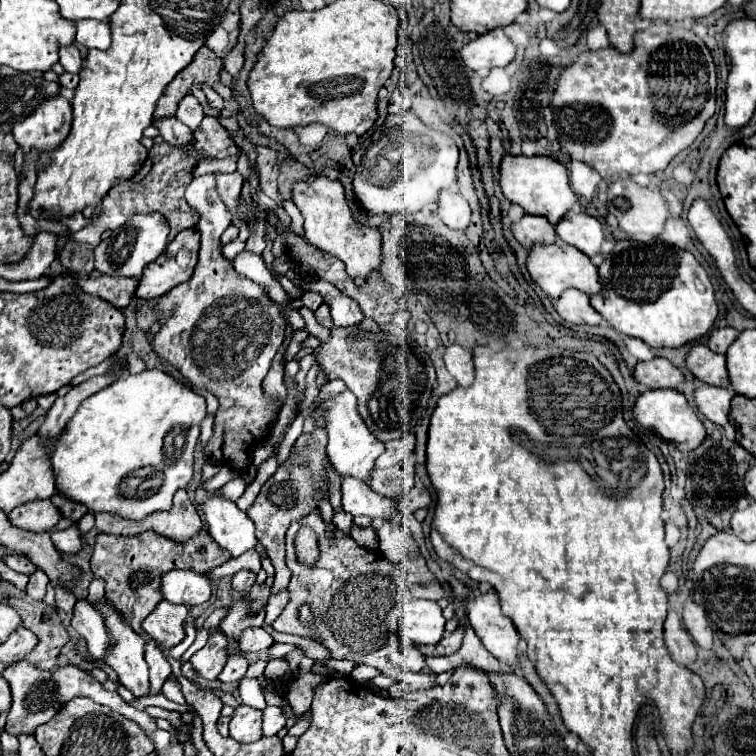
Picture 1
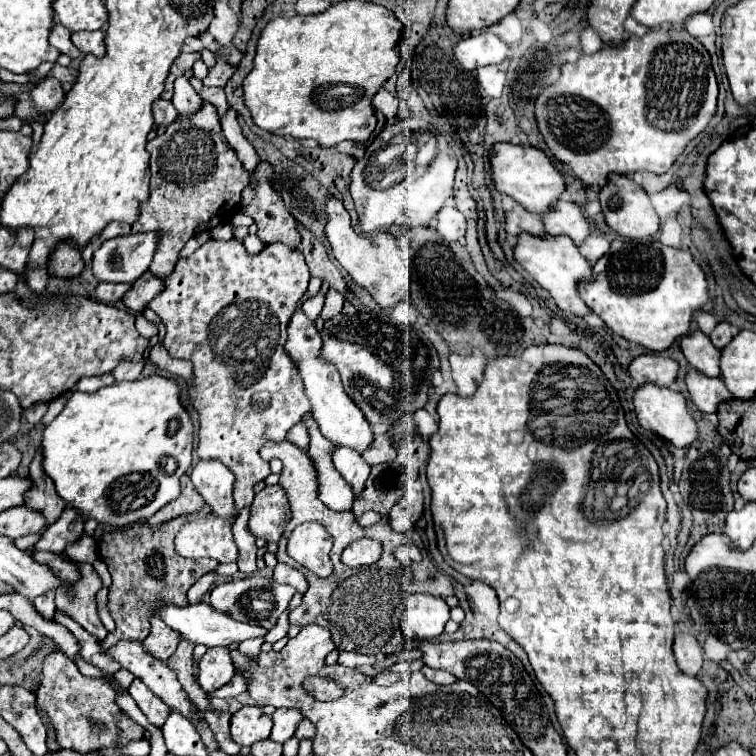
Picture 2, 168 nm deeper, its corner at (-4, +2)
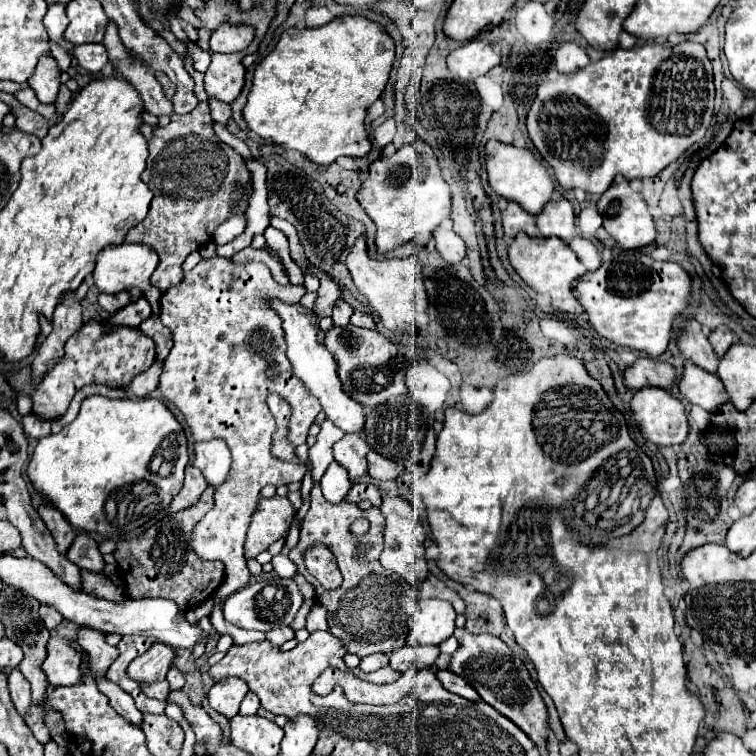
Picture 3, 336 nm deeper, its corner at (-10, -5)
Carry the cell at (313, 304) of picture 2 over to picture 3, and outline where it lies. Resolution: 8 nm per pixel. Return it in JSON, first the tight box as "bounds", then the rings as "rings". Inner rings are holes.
{"bounds":[312,267,342,317],"rings":[[[312,267],[312,271],[320,277],[322,285],[320,285],[320,291],[318,291],[318,303],[316,303],[316,311],[320,317],[326,317],[326,315],[332,315],[332,307],[334,303],[342,297],[340,293],[340,287],[336,281],[332,281],[332,277],[328,275],[322,275],[316,267]]]}

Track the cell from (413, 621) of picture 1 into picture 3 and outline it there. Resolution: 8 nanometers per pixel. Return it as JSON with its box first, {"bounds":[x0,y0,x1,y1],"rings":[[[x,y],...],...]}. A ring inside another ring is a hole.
{"bounds":[408,599,456,645],"rings":[[[420,599],[418,609],[408,619],[408,645],[440,645],[454,633],[456,611],[442,599]]]}

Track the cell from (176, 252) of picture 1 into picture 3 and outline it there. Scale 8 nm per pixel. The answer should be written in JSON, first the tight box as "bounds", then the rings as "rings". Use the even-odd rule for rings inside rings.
{"bounds":[108,295,152,327],"rings":[[[140,295],[136,301],[130,301],[124,309],[116,311],[108,323],[110,325],[126,325],[126,327],[138,327],[144,319],[148,319],[152,315],[150,311],[150,303],[146,299],[146,295]]]}

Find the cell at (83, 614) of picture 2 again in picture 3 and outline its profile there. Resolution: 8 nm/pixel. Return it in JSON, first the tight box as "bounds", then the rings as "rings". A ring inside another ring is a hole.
{"bounds":[76,629,118,673],"rings":[[[76,629],[76,643],[92,657],[92,669],[96,669],[96,673],[106,673],[108,665],[118,657],[118,649],[108,645],[106,635],[96,629]]]}

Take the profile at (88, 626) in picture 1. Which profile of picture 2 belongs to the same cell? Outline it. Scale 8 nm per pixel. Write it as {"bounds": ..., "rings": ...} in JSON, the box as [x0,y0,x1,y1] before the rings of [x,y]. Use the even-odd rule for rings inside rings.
{"bounds":[106,642,220,752],"rings":[[[118,642],[114,648],[110,648],[106,654],[110,654],[112,658],[116,658],[120,664],[122,664],[122,668],[126,668],[126,670],[130,670],[136,678],[140,678],[166,706],[170,706],[172,710],[176,710],[178,714],[182,714],[184,718],[188,718],[190,720],[190,724],[196,728],[196,732],[200,734],[200,738],[202,738],[202,742],[204,742],[204,746],[206,746],[206,750],[208,752],[214,752],[214,750],[218,750],[220,746],[218,746],[218,742],[216,742],[216,738],[214,738],[214,732],[210,730],[210,726],[206,724],[206,720],[204,720],[204,716],[202,716],[202,712],[194,706],[194,702],[188,698],[188,694],[184,692],[184,688],[180,686],[180,682],[176,680],[176,674],[166,666],[166,662],[160,662],[160,660],[156,660],[154,656],[150,656],[144,648],[142,648],[142,644],[140,642]]]}

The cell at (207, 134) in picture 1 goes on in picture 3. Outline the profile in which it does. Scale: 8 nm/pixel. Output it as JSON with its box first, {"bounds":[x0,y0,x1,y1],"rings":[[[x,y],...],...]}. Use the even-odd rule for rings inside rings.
{"bounds":[126,103,252,291],"rings":[[[200,103],[192,113],[172,115],[168,127],[156,127],[150,139],[150,159],[142,179],[154,193],[148,217],[132,227],[126,235],[128,243],[146,243],[156,249],[160,267],[152,273],[150,283],[160,291],[182,281],[182,263],[188,253],[202,249],[214,235],[216,227],[224,223],[230,213],[246,211],[252,197],[252,177],[244,159],[226,143],[218,139],[212,129],[208,103]],[[234,187],[240,189],[240,199],[232,199]]]}

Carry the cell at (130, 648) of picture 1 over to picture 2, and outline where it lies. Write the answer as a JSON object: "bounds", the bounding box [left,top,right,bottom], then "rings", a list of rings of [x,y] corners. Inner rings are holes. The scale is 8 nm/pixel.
{"bounds":[128,678,170,728],"rings":[[[136,678],[136,680],[130,684],[128,694],[136,700],[136,704],[138,704],[140,710],[146,714],[146,718],[148,718],[150,724],[154,724],[156,728],[162,728],[162,726],[164,726],[164,722],[166,722],[166,718],[168,718],[168,714],[170,714],[170,708],[168,708],[158,696],[154,696],[154,694],[146,688],[146,684],[144,684],[142,680]]]}

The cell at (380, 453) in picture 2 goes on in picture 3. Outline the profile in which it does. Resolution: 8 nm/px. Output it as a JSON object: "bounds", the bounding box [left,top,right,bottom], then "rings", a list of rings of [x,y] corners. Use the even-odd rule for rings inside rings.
{"bounds":[366,449,402,481],"rings":[[[374,449],[368,451],[366,455],[368,459],[368,473],[372,479],[380,479],[380,481],[388,481],[388,479],[396,479],[402,473],[402,465],[382,457],[380,453],[376,453]]]}

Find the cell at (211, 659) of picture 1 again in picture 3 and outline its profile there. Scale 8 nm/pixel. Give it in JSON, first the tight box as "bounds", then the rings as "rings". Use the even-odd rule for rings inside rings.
{"bounds":[206,677,248,719],"rings":[[[228,677],[228,679],[220,681],[218,685],[212,687],[206,697],[208,697],[212,709],[216,709],[218,713],[222,713],[224,717],[230,719],[232,715],[238,713],[238,705],[246,695],[248,685],[236,677]]]}

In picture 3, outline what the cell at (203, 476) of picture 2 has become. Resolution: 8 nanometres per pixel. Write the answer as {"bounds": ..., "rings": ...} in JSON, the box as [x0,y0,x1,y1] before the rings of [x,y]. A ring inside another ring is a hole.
{"bounds":[194,439,232,489],"rings":[[[214,439],[208,443],[194,445],[194,467],[198,467],[204,473],[208,487],[218,489],[228,479],[230,465],[232,465],[232,457],[224,441]]]}

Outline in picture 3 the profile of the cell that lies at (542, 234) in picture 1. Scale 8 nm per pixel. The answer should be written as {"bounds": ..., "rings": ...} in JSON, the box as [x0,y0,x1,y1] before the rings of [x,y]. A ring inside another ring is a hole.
{"bounds":[502,201,540,239],"rings":[[[510,201],[508,207],[502,211],[502,225],[504,225],[504,235],[514,239],[520,231],[524,231],[530,237],[540,235],[538,227],[536,227],[536,217],[526,213],[518,203]]]}

